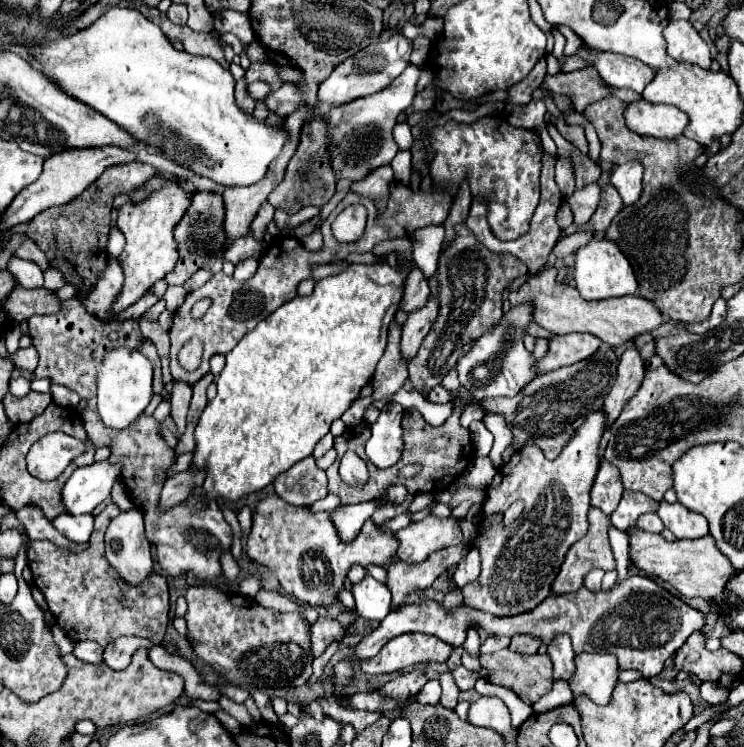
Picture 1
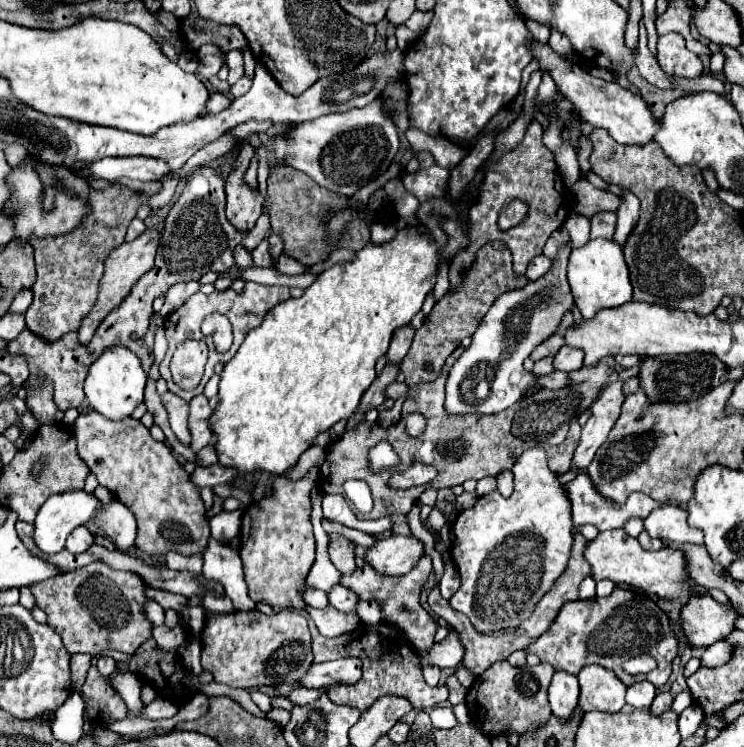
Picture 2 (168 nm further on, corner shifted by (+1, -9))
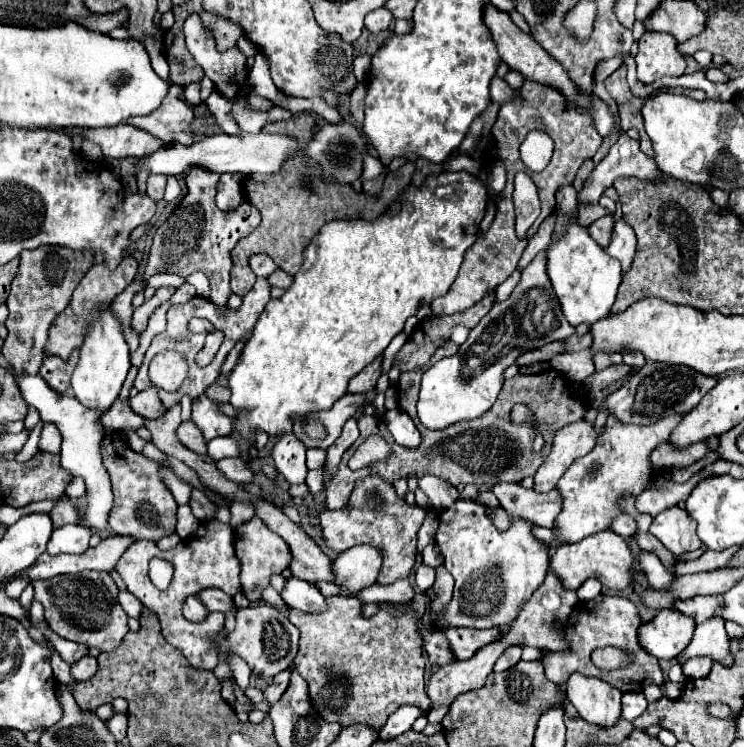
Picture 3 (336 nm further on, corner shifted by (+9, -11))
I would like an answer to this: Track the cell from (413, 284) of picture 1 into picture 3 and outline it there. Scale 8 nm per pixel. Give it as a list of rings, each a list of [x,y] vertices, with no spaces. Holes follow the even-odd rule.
[[[379,355],[373,363],[369,363],[361,373],[357,373],[351,381],[349,381],[349,387],[347,387],[347,393],[367,393],[369,389],[375,387],[377,383],[377,377],[381,375],[381,361],[383,357]]]

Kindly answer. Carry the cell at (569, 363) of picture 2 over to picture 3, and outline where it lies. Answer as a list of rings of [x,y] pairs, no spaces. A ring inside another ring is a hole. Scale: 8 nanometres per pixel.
[[[587,333],[587,335],[583,335],[583,337],[571,335],[571,339],[565,341],[565,349],[567,349],[567,351],[583,351],[583,349],[591,347],[591,343],[593,343],[591,333]]]

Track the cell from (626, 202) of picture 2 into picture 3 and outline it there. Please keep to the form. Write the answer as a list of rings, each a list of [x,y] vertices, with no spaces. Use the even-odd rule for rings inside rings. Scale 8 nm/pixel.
[[[619,219],[615,223],[615,229],[613,229],[613,241],[609,243],[607,247],[607,253],[615,259],[619,259],[623,271],[627,271],[633,263],[633,257],[635,257],[635,249],[637,249],[637,237],[633,233],[633,229],[629,225],[623,223],[623,219]]]

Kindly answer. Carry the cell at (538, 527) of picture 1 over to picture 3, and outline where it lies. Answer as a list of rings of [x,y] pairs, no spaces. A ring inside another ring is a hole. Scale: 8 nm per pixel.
[[[455,501],[439,513],[435,543],[443,555],[443,567],[455,579],[455,591],[443,613],[435,619],[437,629],[503,627],[517,619],[521,607],[547,575],[549,551],[531,535],[533,525],[511,517],[509,531],[497,531],[483,509],[473,509],[473,501]]]

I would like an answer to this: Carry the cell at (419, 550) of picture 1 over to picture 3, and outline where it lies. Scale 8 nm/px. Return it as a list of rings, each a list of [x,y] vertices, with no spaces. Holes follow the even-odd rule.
[[[351,547],[333,559],[333,583],[355,595],[377,581],[379,567],[381,555],[375,551],[375,547]]]

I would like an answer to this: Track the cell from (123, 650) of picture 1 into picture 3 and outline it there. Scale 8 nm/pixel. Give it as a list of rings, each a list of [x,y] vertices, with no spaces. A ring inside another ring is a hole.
[[[85,655],[71,665],[71,677],[75,681],[87,681],[91,679],[91,675],[95,675],[95,671],[97,671],[97,659],[91,655]]]

